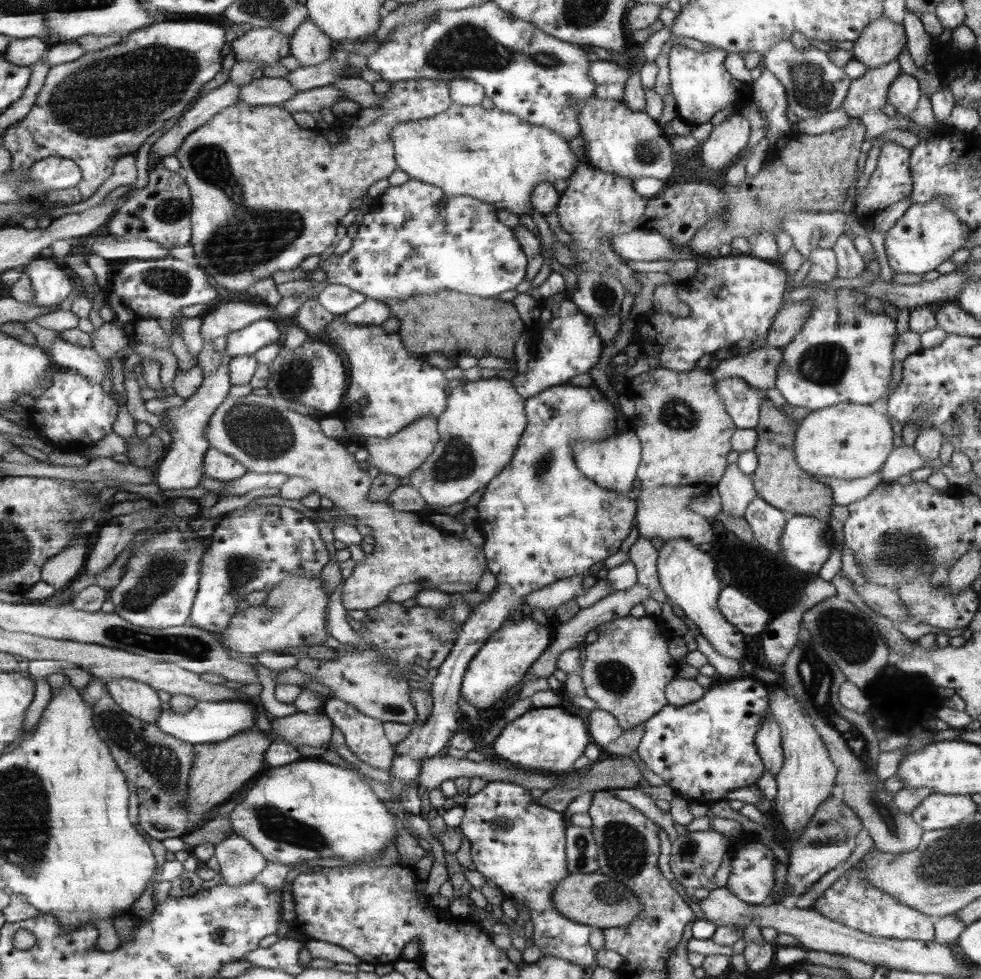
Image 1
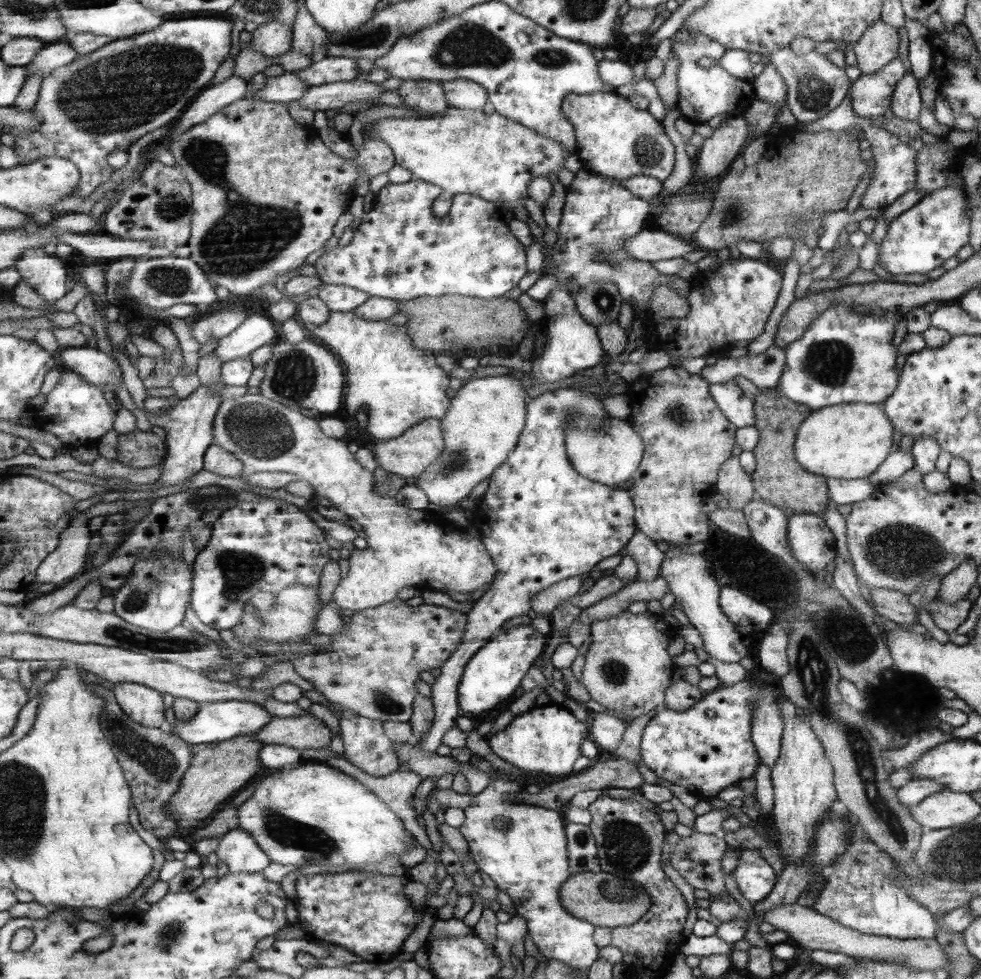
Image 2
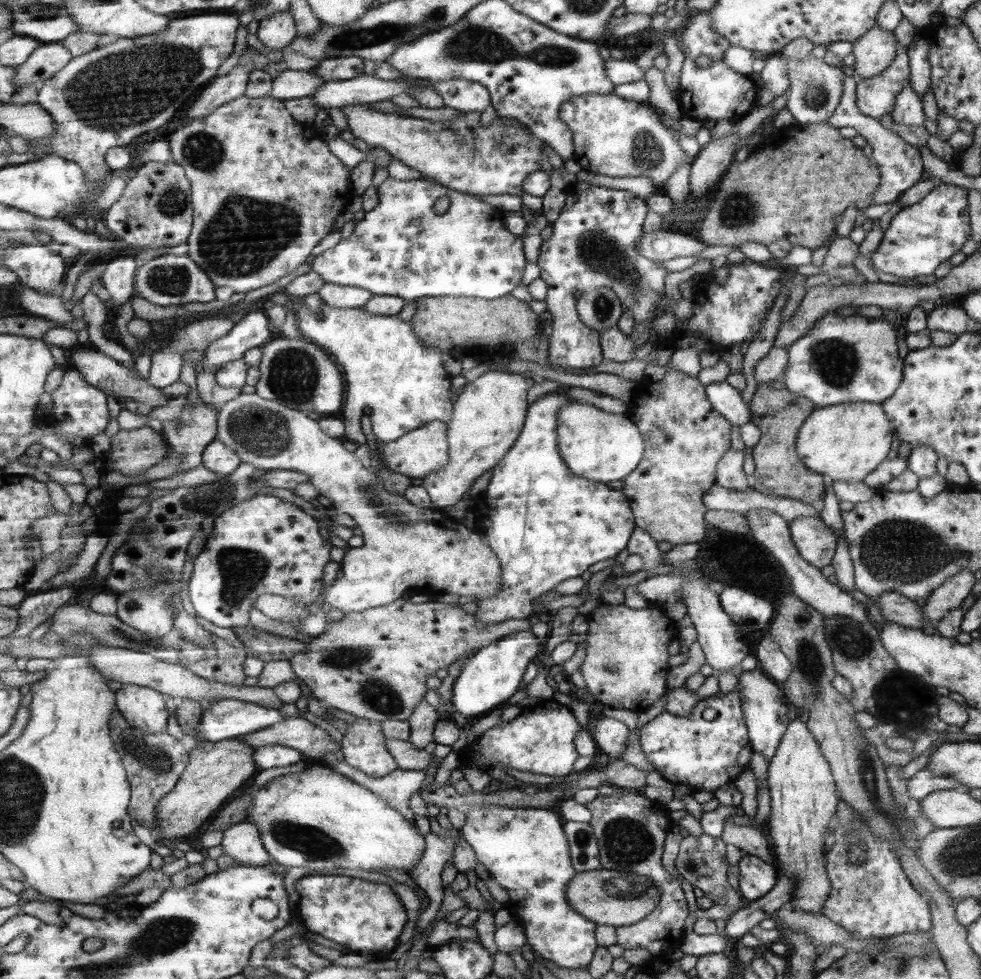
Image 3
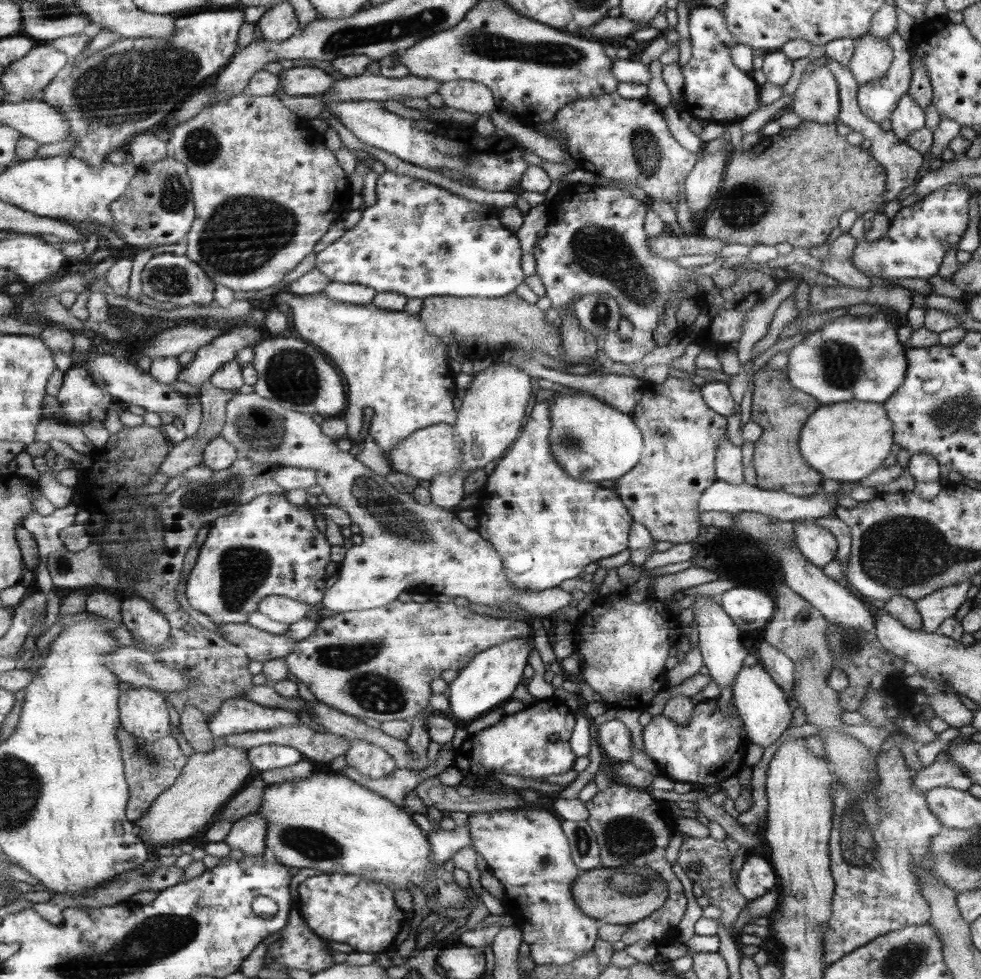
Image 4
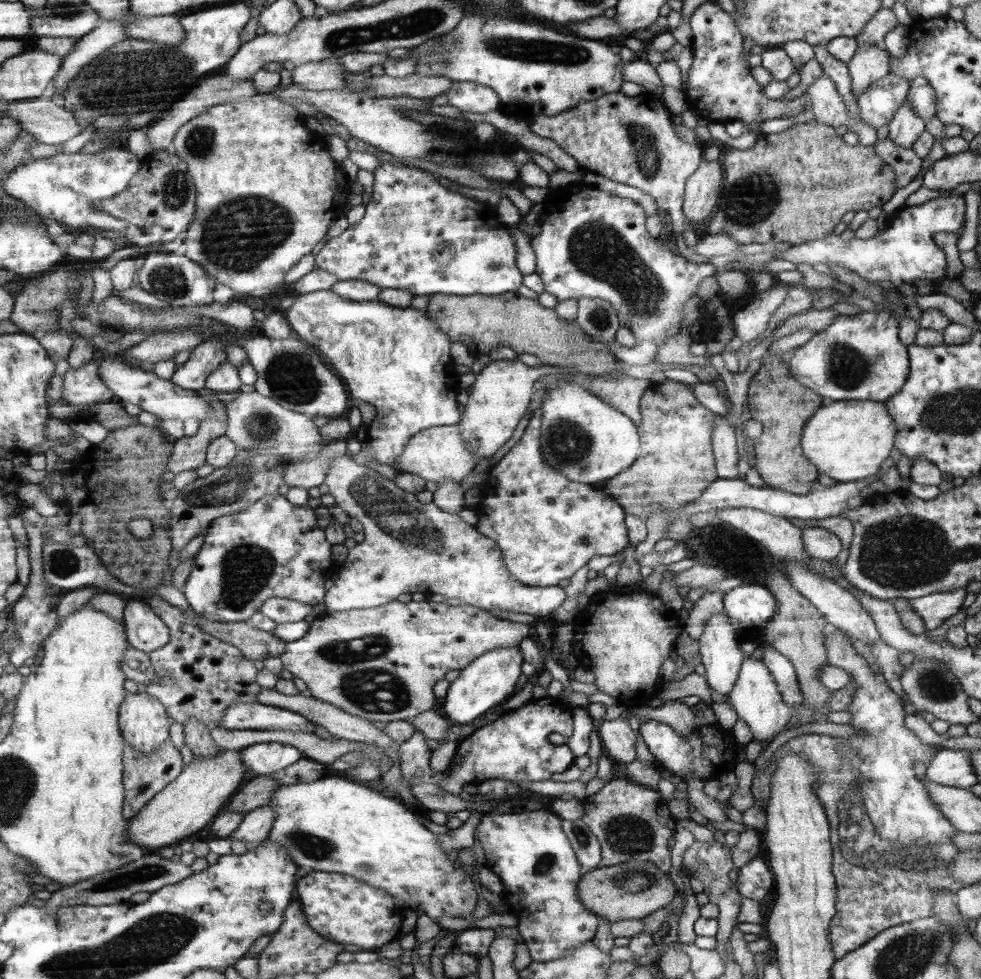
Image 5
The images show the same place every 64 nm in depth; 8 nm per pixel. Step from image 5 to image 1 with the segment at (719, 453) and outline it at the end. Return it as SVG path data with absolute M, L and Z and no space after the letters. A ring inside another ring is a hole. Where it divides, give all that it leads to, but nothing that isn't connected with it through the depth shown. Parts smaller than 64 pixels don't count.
M736 463L727 464L726 472L723 474L723 478L716 483L715 489L721 496L721 510L735 517L743 517L751 500L758 494L752 477L742 472Z

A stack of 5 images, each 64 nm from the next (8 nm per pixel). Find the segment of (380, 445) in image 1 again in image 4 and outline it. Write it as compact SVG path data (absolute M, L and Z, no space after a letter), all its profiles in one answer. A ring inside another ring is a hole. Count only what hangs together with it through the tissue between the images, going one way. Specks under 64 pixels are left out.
M440 423L413 432L388 452L388 462L393 471L420 480L434 479L445 472L457 472L461 466L461 452L459 443L455 440L455 428L451 424Z

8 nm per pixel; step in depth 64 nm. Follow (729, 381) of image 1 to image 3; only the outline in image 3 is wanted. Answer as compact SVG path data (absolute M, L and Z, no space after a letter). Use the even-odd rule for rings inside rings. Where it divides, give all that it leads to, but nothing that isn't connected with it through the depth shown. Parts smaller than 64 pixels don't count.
M727 382L708 384L707 396L713 407L722 413L731 423L742 426L750 421L749 406L744 403L741 392Z

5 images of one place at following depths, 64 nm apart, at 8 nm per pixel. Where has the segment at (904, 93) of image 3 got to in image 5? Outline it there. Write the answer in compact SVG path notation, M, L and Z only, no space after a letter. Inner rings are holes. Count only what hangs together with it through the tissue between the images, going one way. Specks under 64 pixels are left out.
M904 101L896 111L894 119L888 123L888 128L890 129L888 138L892 139L898 147L912 149L912 145L925 132L925 123L916 115L912 106Z

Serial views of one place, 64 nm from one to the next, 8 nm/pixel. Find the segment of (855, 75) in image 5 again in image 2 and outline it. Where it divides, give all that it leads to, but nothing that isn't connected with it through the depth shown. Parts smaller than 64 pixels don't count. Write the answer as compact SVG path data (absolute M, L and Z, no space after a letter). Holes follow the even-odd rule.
M880 19L868 27L858 43L852 44L861 74L872 74L898 56L898 28Z

